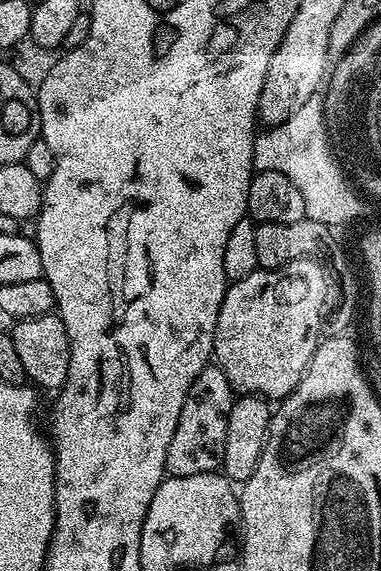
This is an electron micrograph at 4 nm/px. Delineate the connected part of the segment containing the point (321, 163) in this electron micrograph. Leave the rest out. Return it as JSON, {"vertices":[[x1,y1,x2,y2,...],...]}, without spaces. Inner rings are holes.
{"vertices":[[313,95,309,98,301,110,298,110,291,118,287,121,281,122,275,127,268,127,266,130,260,131,255,138,255,149,253,150,253,162,255,163,255,172,276,172,277,174,285,174,285,178,289,178,289,182,293,182,293,186,297,186,297,190,301,190,301,198,305,198,305,217,308,220,316,220,322,224,328,226,334,226,334,224,344,224,345,226,350,225,351,213,353,212,354,200,352,197,356,194,356,189,347,185,347,180,343,177,343,172,339,167,341,167,340,161,336,159,331,151,331,145,327,139,327,127,323,125,323,101,318,95]]}

